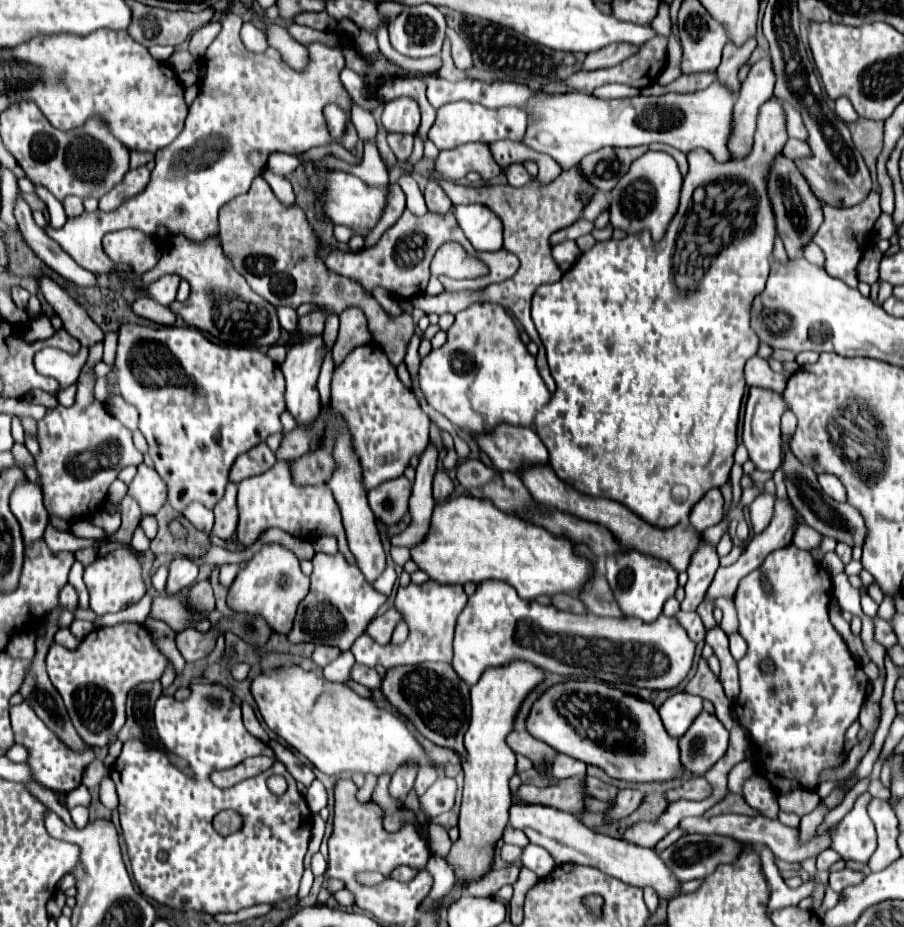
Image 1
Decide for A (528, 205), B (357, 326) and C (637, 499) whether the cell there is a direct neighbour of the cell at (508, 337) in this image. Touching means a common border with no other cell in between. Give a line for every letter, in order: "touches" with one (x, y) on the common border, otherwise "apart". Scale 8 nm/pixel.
A: touches (493, 303)
B: apart
C: touches (539, 410)

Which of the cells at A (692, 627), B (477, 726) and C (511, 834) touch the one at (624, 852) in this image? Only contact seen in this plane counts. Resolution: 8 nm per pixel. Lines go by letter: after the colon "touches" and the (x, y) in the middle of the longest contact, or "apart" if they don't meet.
A: apart
B: touches (508, 814)
C: touches (522, 831)

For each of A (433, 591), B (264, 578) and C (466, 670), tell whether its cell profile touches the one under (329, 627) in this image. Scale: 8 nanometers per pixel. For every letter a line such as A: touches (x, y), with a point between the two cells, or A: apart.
A: touches (355, 639)
B: touches (298, 605)
C: apart

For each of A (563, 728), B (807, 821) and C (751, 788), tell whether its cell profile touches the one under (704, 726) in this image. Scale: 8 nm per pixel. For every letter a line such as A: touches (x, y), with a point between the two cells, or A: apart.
A: touches (682, 762)
B: apart
C: apart

